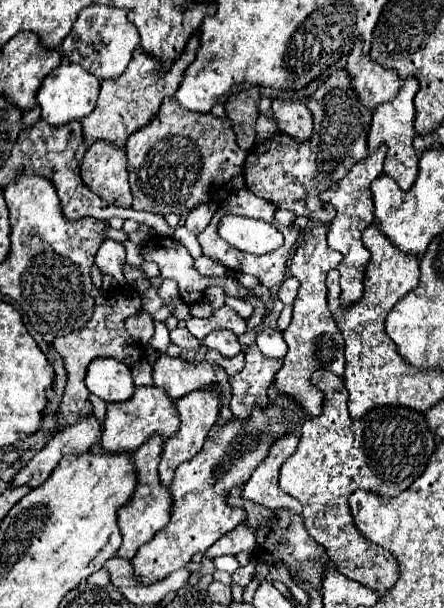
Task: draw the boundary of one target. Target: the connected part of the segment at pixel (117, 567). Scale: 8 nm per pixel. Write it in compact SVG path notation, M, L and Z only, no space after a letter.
M110 558L106 564L104 564L104 570L108 572L110 576L110 582L118 588L122 586L136 586L136 578L132 574L132 566L130 566L130 560L124 560L124 558Z

